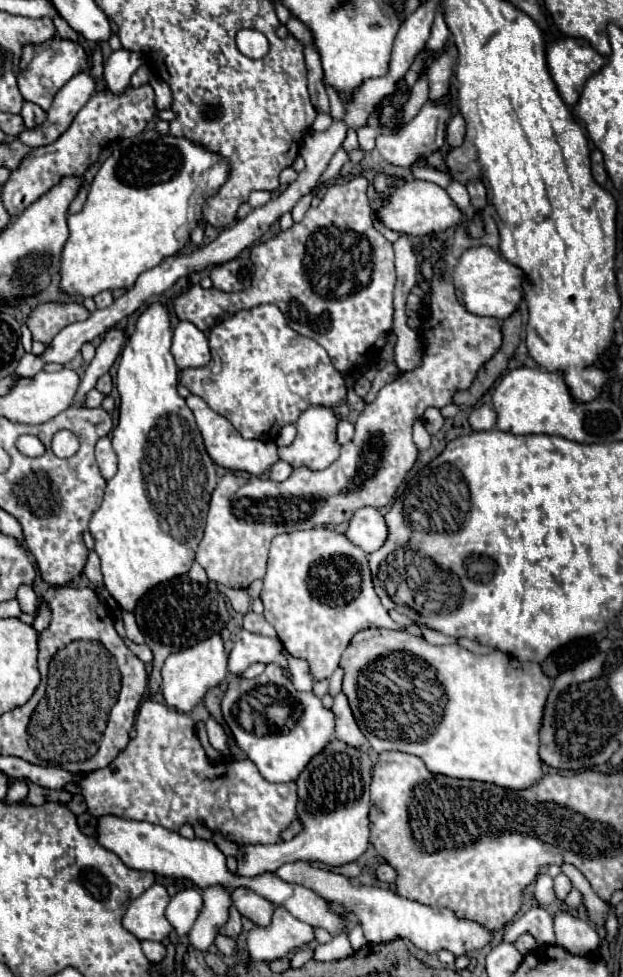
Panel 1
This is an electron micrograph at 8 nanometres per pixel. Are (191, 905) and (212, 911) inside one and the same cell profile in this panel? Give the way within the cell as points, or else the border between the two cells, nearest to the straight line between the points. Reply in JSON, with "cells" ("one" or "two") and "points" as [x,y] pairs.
{"cells":"two","points":[[187,935],[203,909],[202,891]]}

